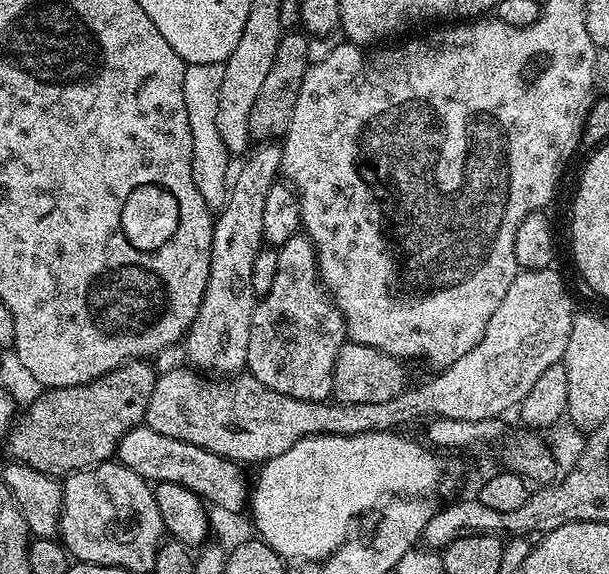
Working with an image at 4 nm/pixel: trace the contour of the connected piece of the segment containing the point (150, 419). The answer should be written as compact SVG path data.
M549 267L518 272L513 278L513 286L509 286L509 291L498 304L497 310L493 310L493 318L489 318L489 326L485 326L481 342L477 342L477 346L473 346L469 354L461 354L461 358L454 360L448 368L436 371L432 380L419 384L416 388L408 387L396 400L380 404L309 402L277 394L277 390L261 386L261 382L257 382L257 378L249 374L239 374L234 378L223 378L216 382L184 366L170 370L169 373L156 375L153 394L147 407L146 427L157 430L157 434L165 434L169 438L189 442L193 446L201 446L213 454L222 456L224 460L235 461L240 466L262 466L268 460L277 458L277 454L285 454L289 446L310 436L385 432L394 429L399 419L411 420L414 416L461 419L473 423L502 417L505 414L503 412L509 411L510 408L511 411L518 409L525 394L529 394L529 389L537 382L537 378L541 378L541 373L549 370L549 366L560 363L565 354L565 346L569 346L569 330L573 326L577 305L571 301L571 296L567 293L567 284L563 281L562 274L555 271L554 267Z

